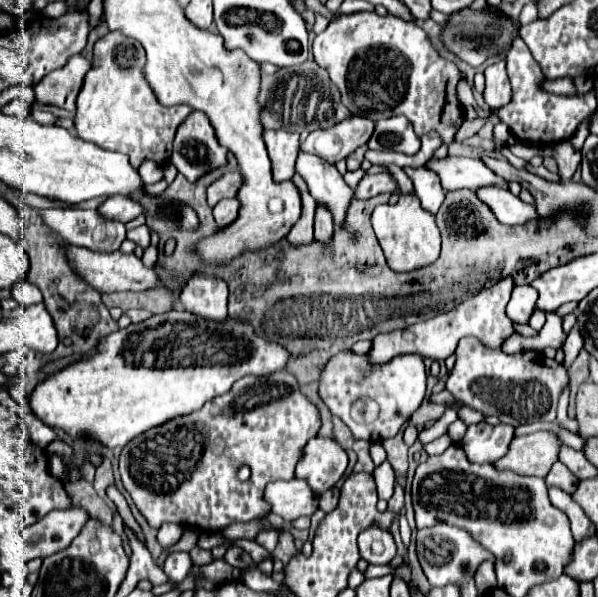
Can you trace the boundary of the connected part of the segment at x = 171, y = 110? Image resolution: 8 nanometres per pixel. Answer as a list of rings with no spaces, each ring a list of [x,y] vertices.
[[[119,31],[107,33],[95,43],[93,53],[93,67],[89,69],[83,89],[77,97],[77,137],[103,149],[129,155],[135,169],[139,169],[145,159],[153,159],[157,165],[165,167],[171,159],[175,129],[187,119],[189,113],[193,113],[193,109],[189,105],[159,105],[153,89],[143,77],[143,65],[147,59],[139,41],[129,39]]]

